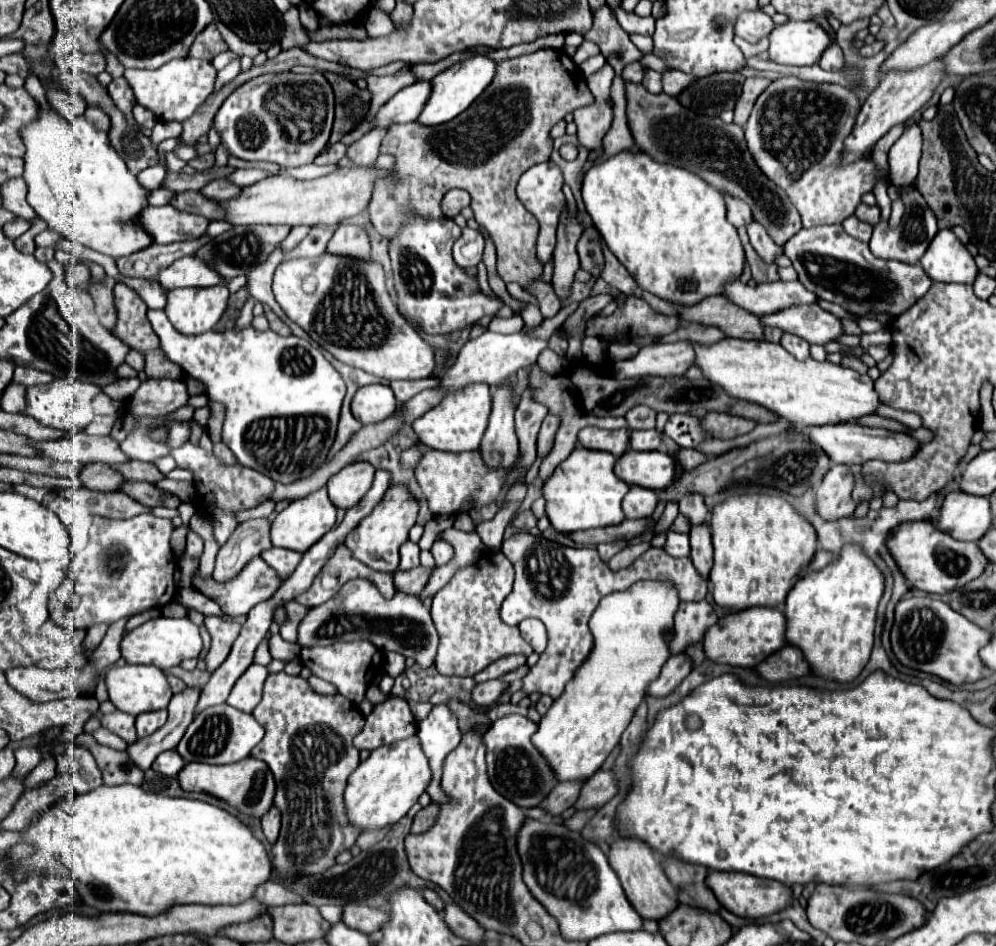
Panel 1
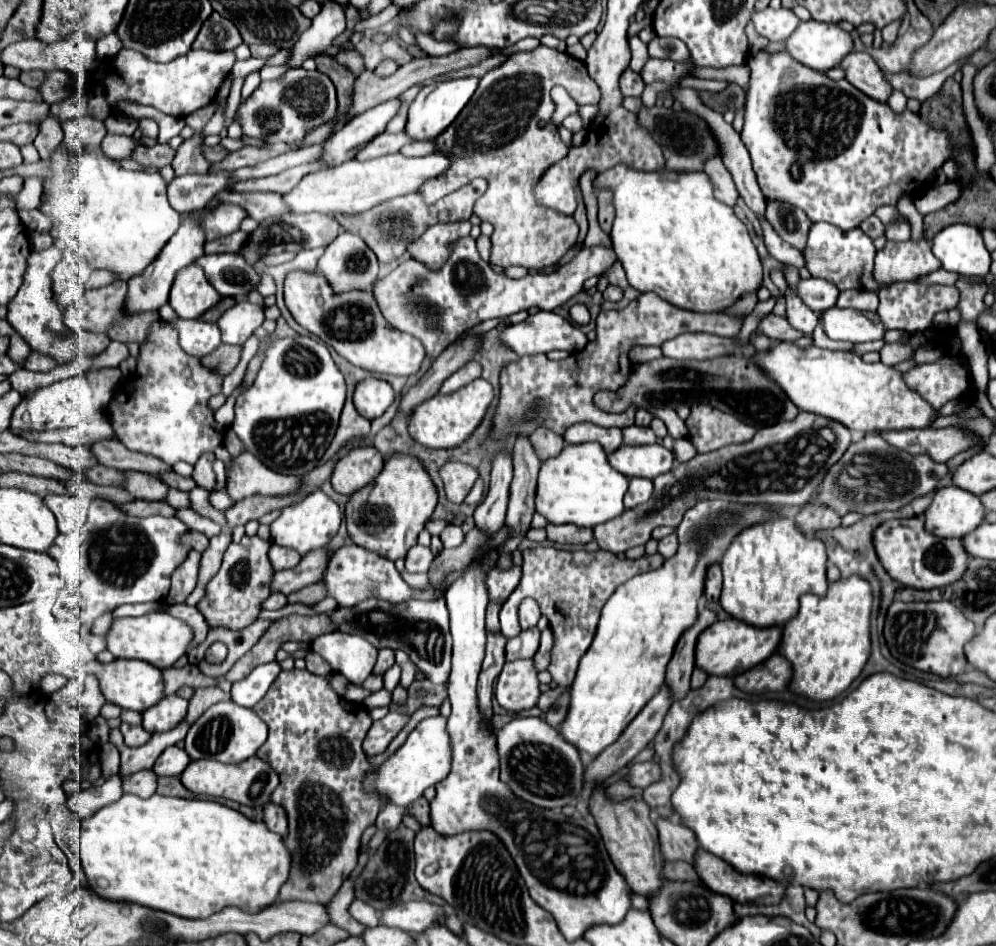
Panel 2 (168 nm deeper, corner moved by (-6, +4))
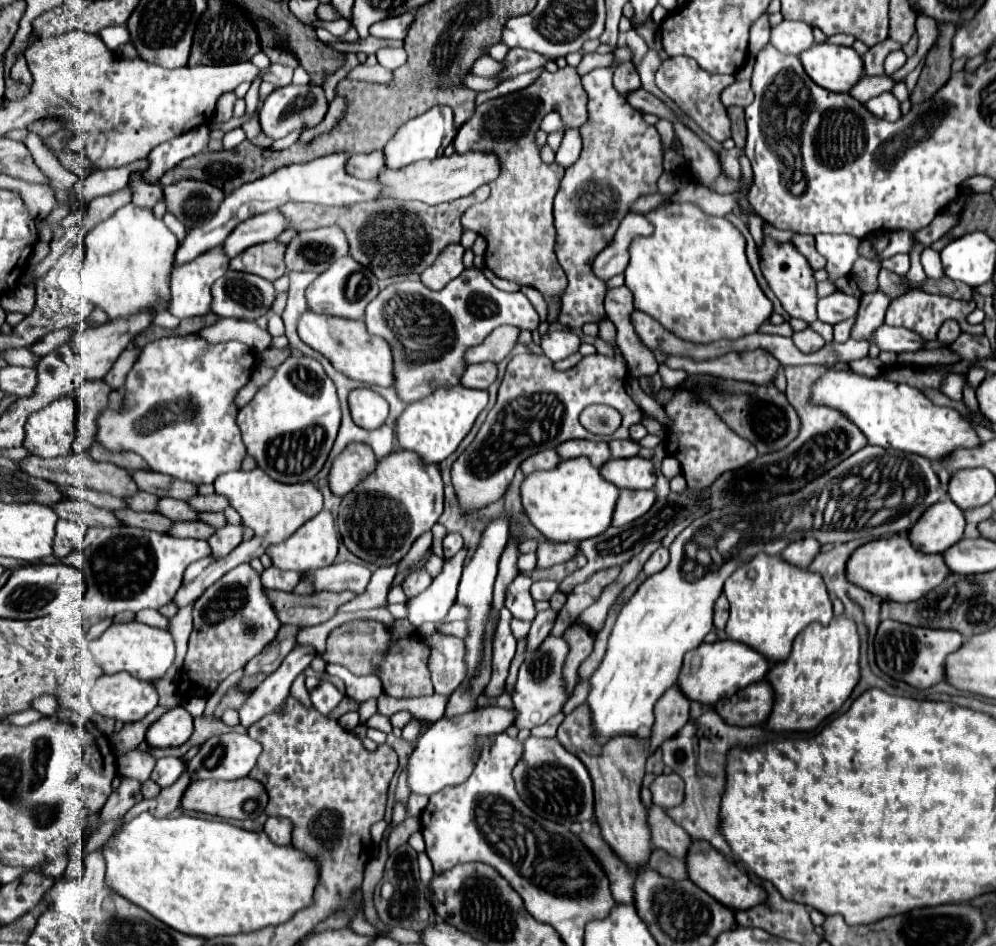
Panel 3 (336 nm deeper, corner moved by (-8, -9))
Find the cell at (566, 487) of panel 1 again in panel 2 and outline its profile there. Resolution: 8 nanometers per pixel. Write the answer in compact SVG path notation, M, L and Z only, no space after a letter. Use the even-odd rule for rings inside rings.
M598 442L566 444L558 456L542 462L536 490L536 512L540 512L550 524L594 528L626 510L622 504L626 490L628 478L610 466L608 454L602 446L598 446Z

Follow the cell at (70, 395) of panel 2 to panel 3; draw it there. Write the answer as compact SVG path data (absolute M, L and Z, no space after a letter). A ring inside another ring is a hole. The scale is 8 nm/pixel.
M62 397L52 401L40 411L34 411L26 419L26 439L24 447L38 457L60 457L60 455L70 455L72 453L72 441L76 437L76 401L72 397Z

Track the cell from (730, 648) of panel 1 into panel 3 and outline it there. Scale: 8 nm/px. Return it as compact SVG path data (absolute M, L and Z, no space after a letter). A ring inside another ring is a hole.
M724 639L716 643L702 643L700 647L696 647L684 657L684 665L678 675L678 685L680 685L678 689L690 701L698 701L702 705L714 707L720 699L732 697L736 691L748 687L748 683L762 681L768 667L770 663L760 653L738 641Z

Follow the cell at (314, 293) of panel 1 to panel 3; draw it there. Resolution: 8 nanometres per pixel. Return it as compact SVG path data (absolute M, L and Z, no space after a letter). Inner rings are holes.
M306 311L300 317L298 323L298 335L300 339L310 345L312 349L316 349L318 353L322 353L334 367L336 371L344 373L350 379L368 383L370 387L379 393L389 404L389 422L379 429L394 429L394 423L398 415L404 411L406 405L399 399L394 391L394 372L392 353L388 343L384 343L384 339L368 335L364 321L354 321L354 319L332 319L332 317L324 317L324 315L312 315L312 311Z

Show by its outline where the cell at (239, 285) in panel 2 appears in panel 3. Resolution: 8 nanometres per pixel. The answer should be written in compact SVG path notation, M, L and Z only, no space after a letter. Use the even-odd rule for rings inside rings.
M230 269L212 285L210 311L218 317L256 321L268 313L274 299L276 291L270 281Z

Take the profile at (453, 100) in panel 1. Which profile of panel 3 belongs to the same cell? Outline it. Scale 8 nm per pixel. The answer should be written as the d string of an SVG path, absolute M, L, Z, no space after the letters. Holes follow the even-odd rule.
M432 107L430 111L426 111L424 115L418 115L406 123L402 123L396 131L396 135L386 143L384 151L384 165L386 169L402 169L410 163L416 163L420 159L436 159L444 147L448 147L452 143L456 135L454 129L454 117L452 117L452 109L448 107Z

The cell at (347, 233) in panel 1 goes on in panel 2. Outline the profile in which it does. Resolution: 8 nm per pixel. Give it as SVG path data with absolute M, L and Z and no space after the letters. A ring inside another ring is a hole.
M342 232L326 246L316 270L326 274L334 290L372 290L378 258L358 234Z

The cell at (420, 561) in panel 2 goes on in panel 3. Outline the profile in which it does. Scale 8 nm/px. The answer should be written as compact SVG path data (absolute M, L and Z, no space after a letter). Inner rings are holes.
M420 569L420 571L410 573L410 575L404 579L402 589L404 589L406 597L412 599L412 597L420 595L422 591L426 591L426 589L430 587L430 583L432 583L432 577L428 575L428 571L426 571L426 569Z

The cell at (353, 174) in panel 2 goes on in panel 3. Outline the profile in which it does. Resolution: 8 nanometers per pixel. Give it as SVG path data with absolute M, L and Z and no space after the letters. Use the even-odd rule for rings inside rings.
M468 151L464 155L454 153L450 157L436 157L432 161L412 163L400 171L382 171L380 181L386 185L382 197L396 197L406 201L422 201L428 205L448 203L460 197L470 195L478 187L494 181L500 175L500 159L496 153L486 151Z

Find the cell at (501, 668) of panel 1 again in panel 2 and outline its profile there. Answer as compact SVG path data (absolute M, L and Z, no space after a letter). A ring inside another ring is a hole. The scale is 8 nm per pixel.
M536 626L530 628L530 630L520 632L514 638L510 638L506 642L506 662L532 658L538 650L538 642L540 642L540 630Z

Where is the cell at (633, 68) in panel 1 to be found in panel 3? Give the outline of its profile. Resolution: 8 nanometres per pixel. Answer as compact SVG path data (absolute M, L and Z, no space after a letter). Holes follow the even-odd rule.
M670 57L656 71L656 85L664 91L690 119L694 119L714 141L724 143L730 139L730 119L726 107L720 101L720 93L736 81L734 75L712 75L698 67L694 59L688 57Z

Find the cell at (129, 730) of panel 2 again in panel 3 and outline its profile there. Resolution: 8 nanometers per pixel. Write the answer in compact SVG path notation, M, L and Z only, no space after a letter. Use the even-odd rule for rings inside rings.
M130 751L128 755L118 757L118 771L124 777L136 779L140 783L144 783L146 779L150 779L150 773L154 769L154 757L148 755L146 751Z

